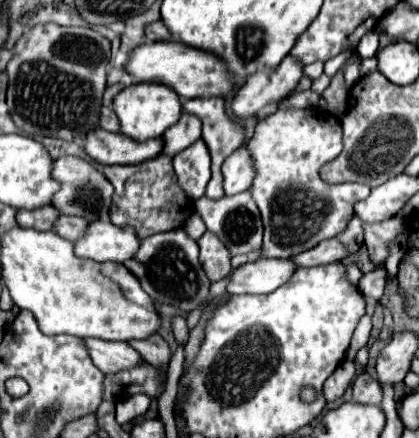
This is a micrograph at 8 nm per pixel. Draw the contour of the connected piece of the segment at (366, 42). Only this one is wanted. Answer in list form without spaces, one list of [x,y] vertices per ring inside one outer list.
[[[376,30],[368,31],[357,46],[357,52],[362,58],[371,58],[377,55],[379,50],[379,34]]]

